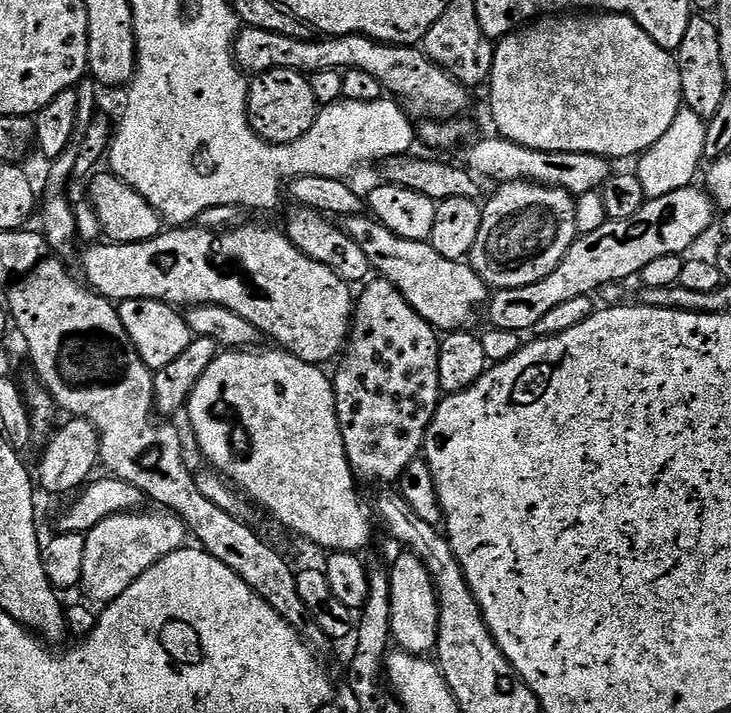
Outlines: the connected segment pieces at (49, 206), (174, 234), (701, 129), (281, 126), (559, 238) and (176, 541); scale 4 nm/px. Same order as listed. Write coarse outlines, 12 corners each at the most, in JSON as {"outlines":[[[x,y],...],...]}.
{"outlines":[[[95,80],[78,94],[78,122],[70,146],[51,161],[40,220],[52,251],[77,259],[73,183],[86,126],[98,114]],[[281,229],[83,249],[108,300],[222,306],[302,362],[345,351],[348,281]],[[681,107],[634,168],[647,199],[693,183],[706,121]],[[294,70],[251,77],[248,123],[269,144],[314,126],[312,81]],[[513,180],[482,204],[489,289],[546,278],[575,242],[566,190]],[[167,510],[123,512],[84,536],[82,588],[100,606],[185,547]]]}

